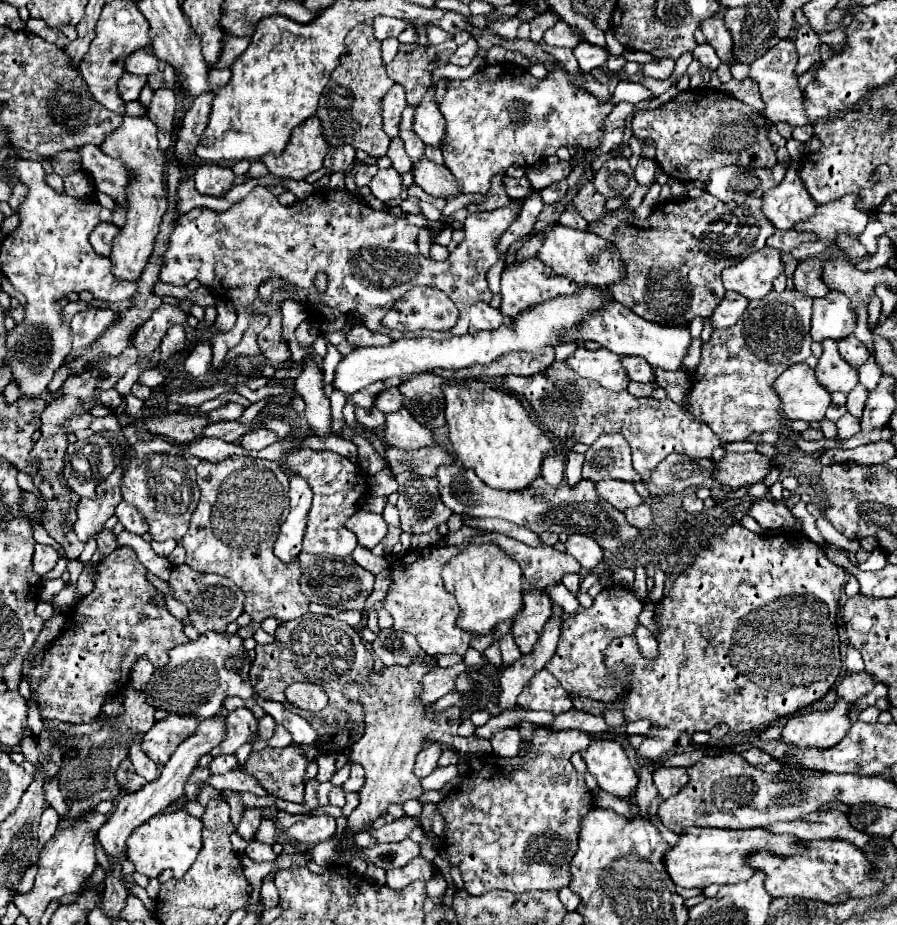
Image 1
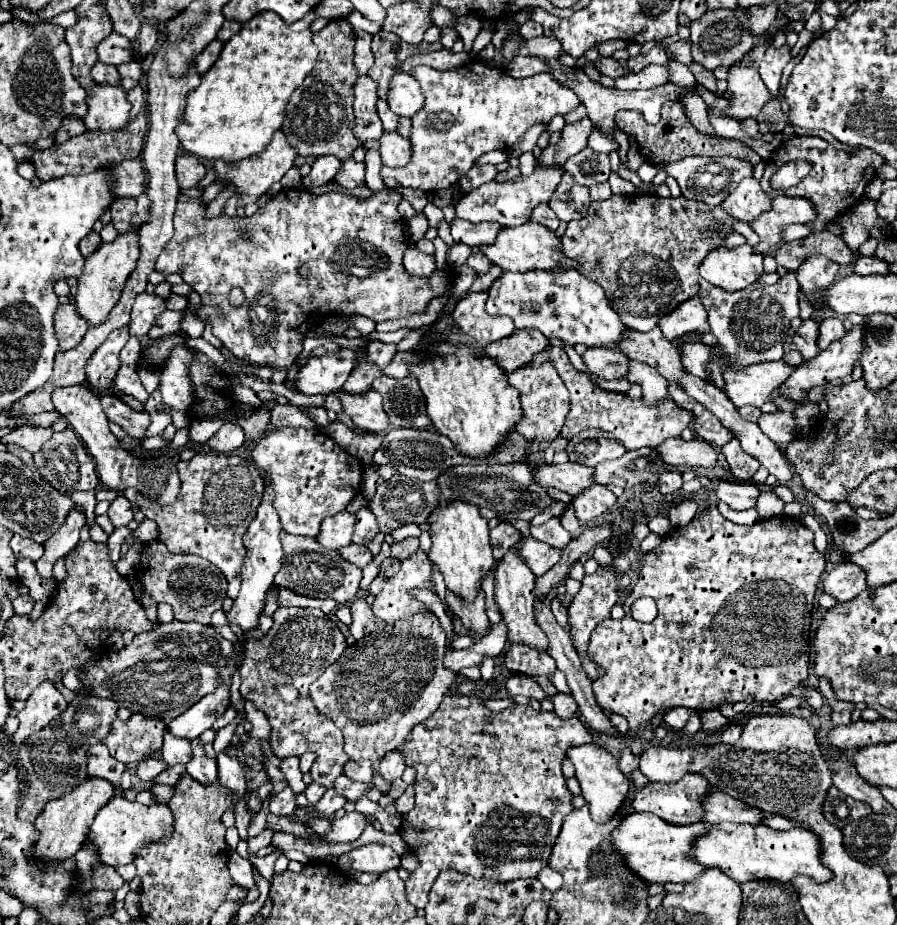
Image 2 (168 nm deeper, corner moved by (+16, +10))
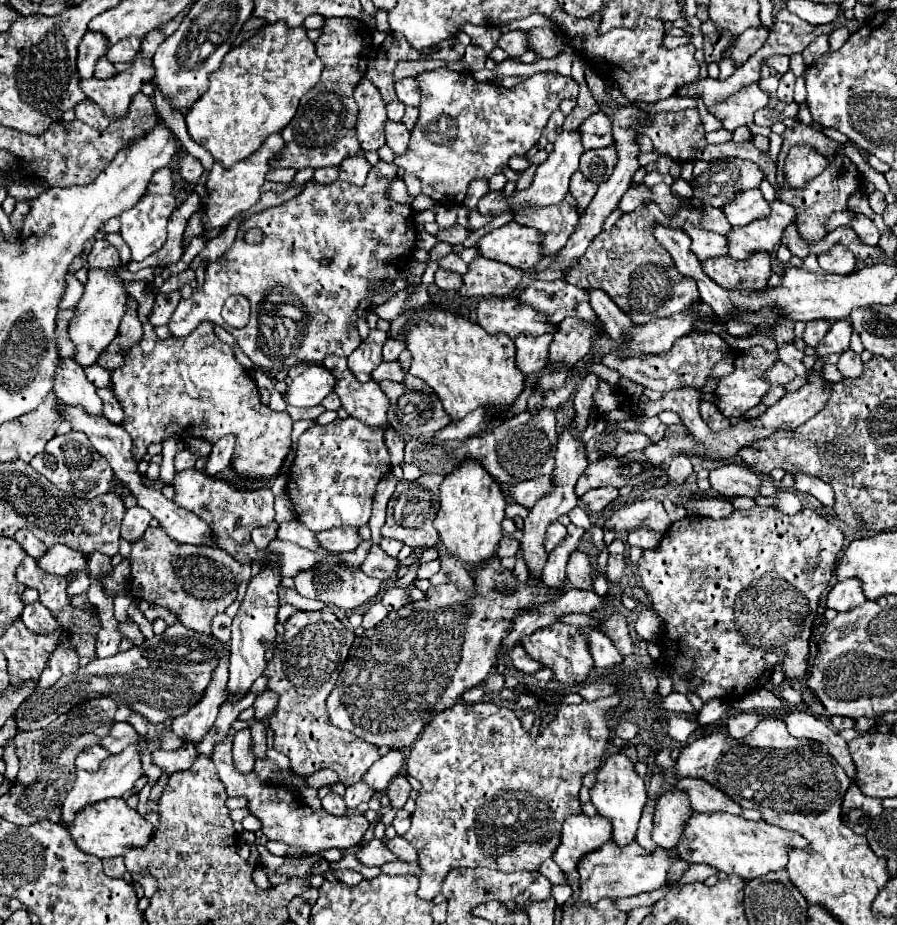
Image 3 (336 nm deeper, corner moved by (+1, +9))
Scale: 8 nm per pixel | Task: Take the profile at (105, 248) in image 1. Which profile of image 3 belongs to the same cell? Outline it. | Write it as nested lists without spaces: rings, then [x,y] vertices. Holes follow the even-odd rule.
[[[97,239],[93,243],[93,249],[89,253],[89,261],[87,263],[89,263],[89,267],[97,267],[97,269],[111,269],[111,267],[119,265],[121,259],[119,259],[117,249],[109,241]]]

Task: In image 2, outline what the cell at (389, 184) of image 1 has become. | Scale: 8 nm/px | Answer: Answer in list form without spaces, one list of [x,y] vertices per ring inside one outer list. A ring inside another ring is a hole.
[[[348,158],[342,162],[342,168],[334,176],[334,182],[344,188],[356,188],[364,180],[364,164],[356,162],[354,158]]]

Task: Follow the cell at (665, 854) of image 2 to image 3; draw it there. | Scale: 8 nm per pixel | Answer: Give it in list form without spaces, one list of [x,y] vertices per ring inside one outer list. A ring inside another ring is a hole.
[[[609,841],[597,851],[587,853],[579,861],[579,875],[581,875],[581,897],[579,899],[587,903],[597,903],[603,897],[617,899],[617,897],[637,895],[643,891],[661,889],[669,883],[669,869],[675,863],[677,855],[679,853],[675,849],[665,851],[657,847],[653,853],[647,853],[635,841],[631,841],[631,845],[625,845],[623,849],[615,841]]]

